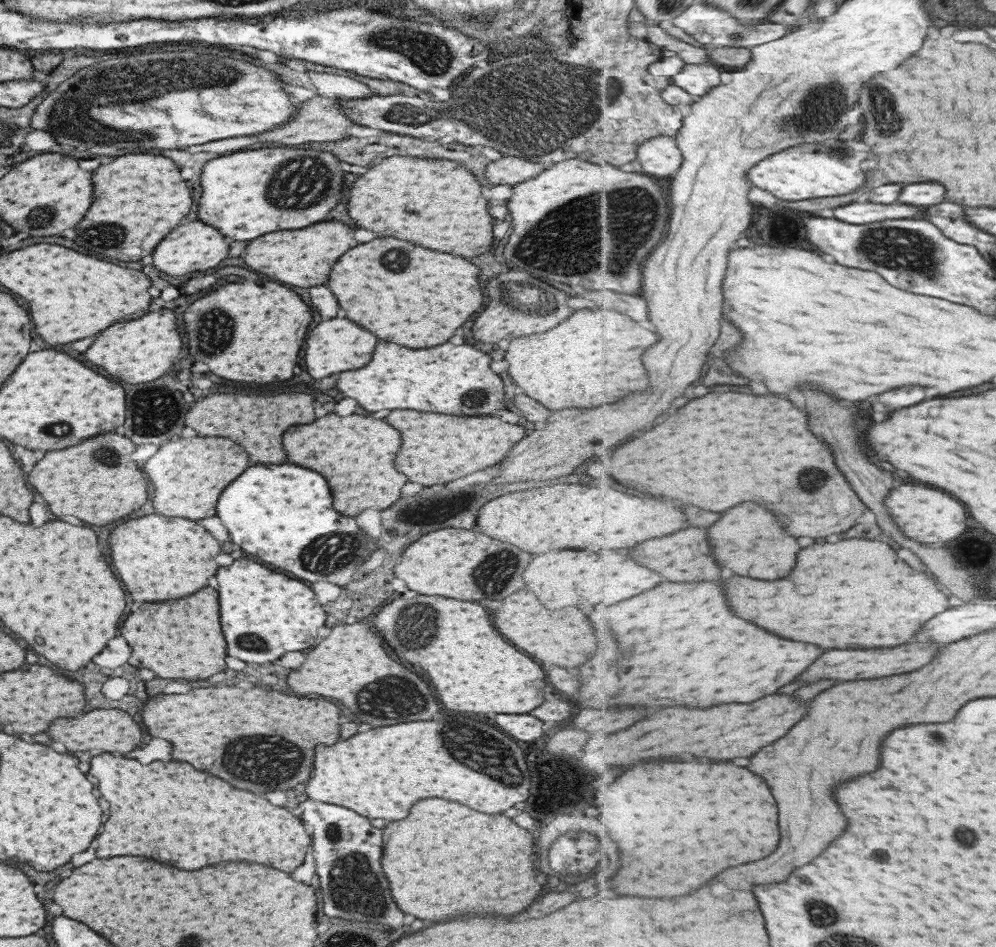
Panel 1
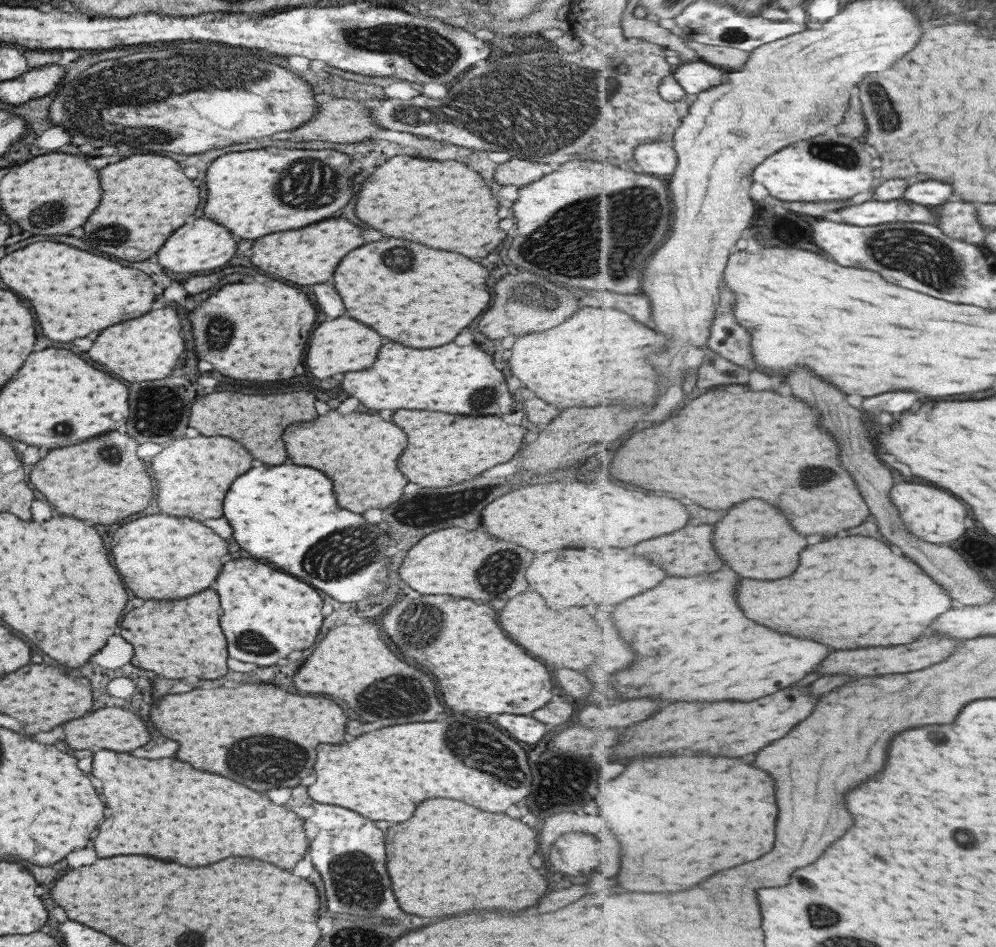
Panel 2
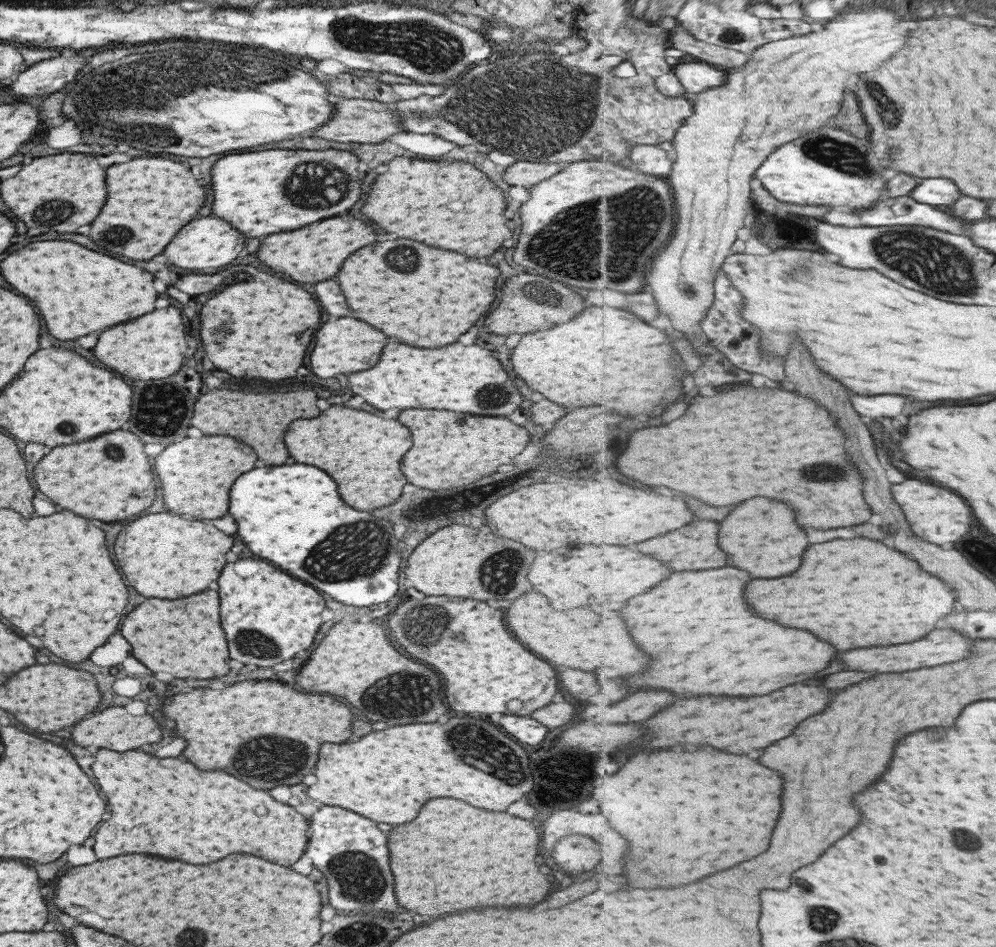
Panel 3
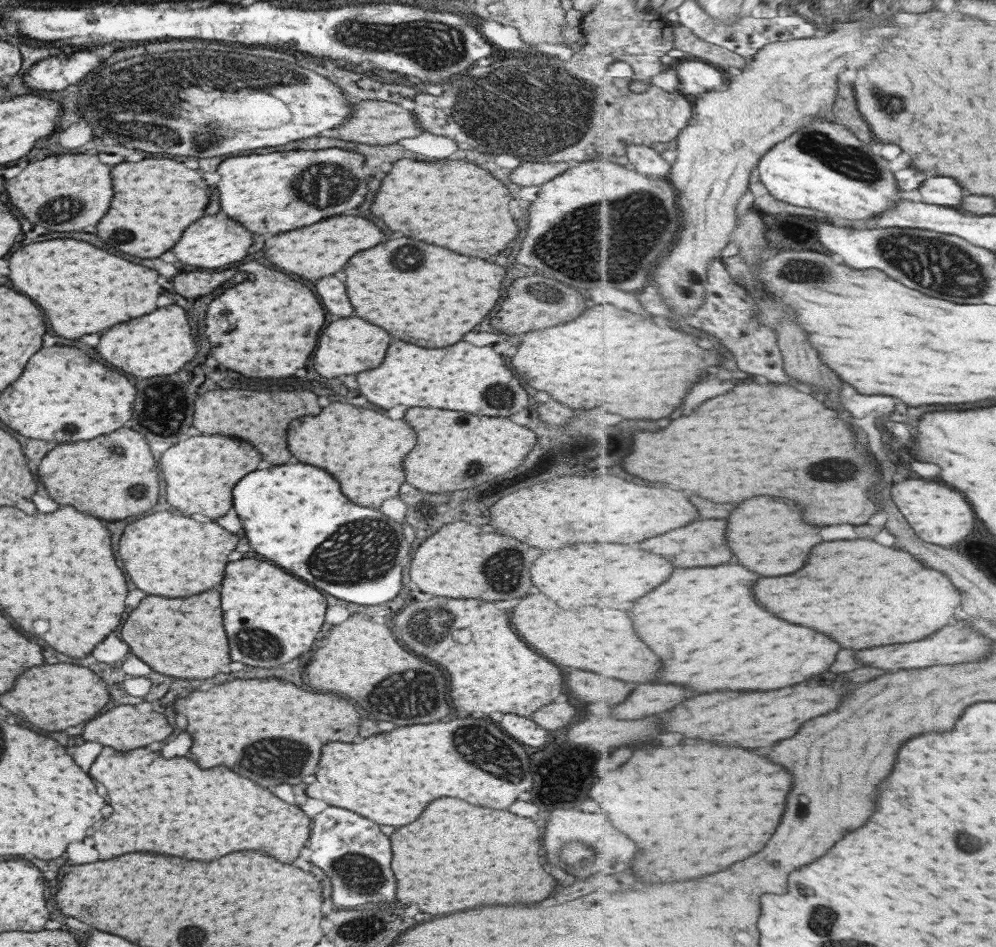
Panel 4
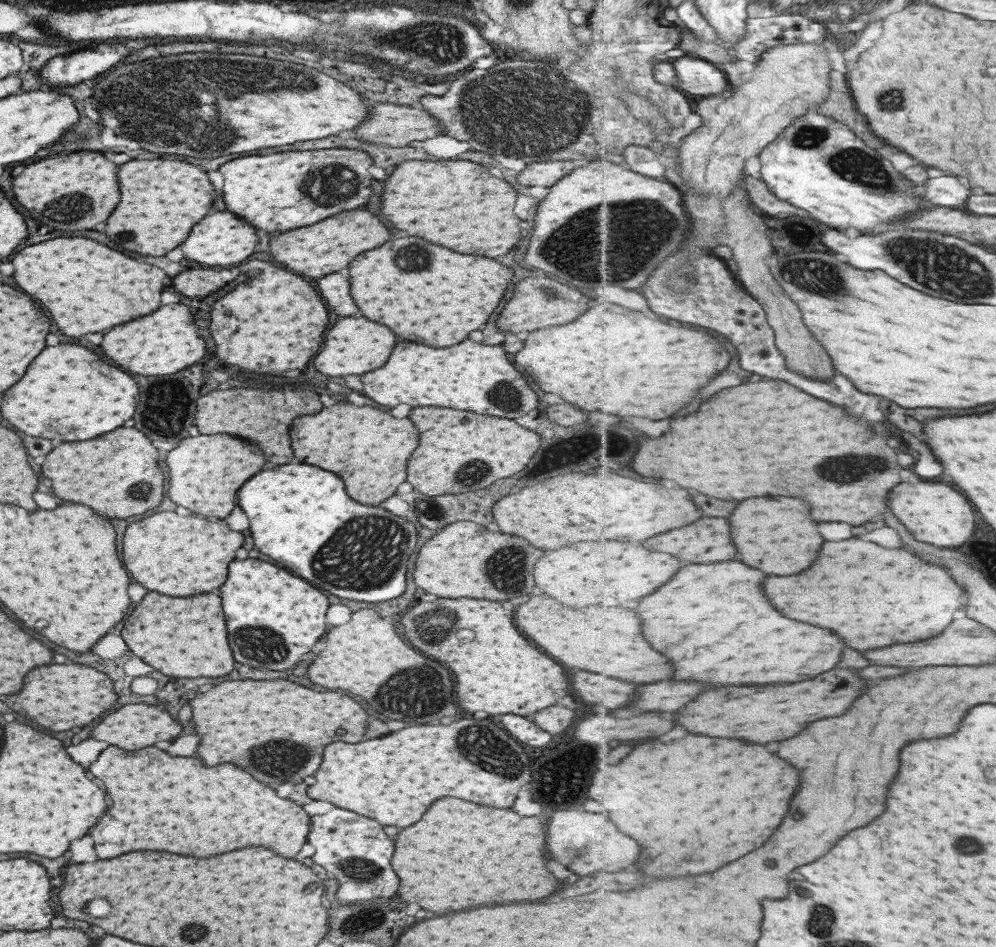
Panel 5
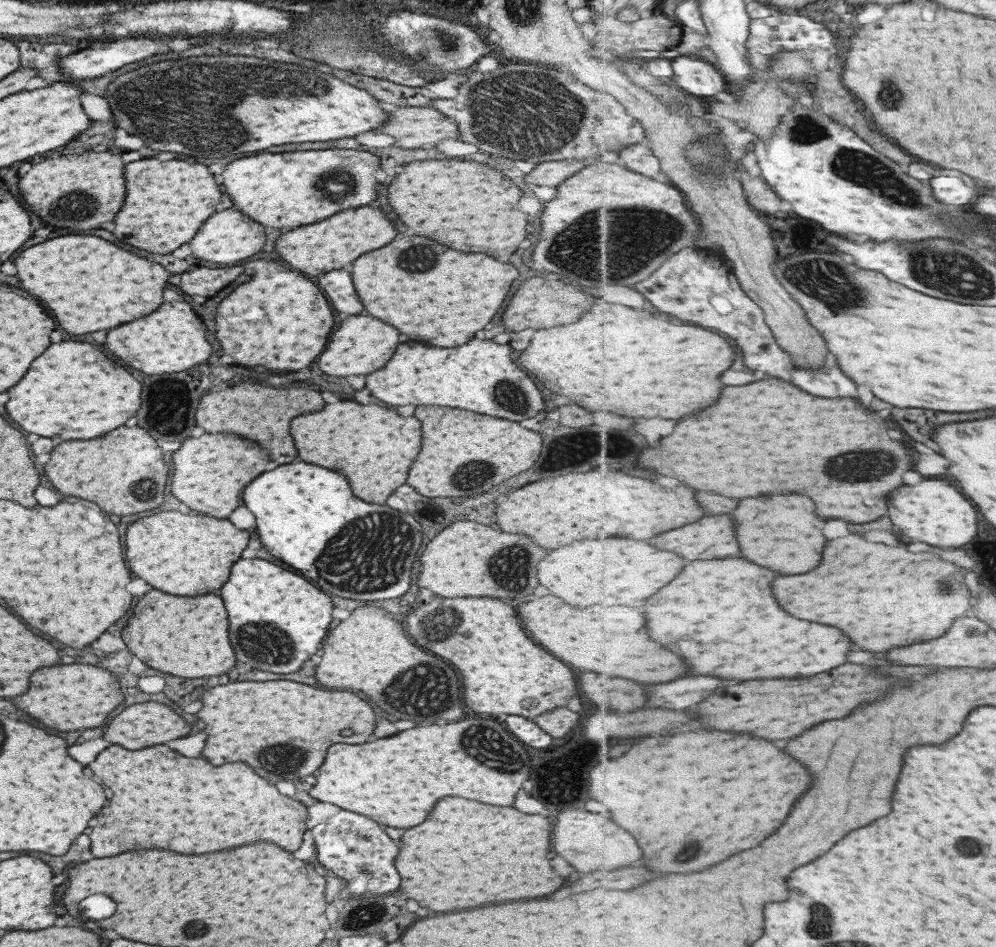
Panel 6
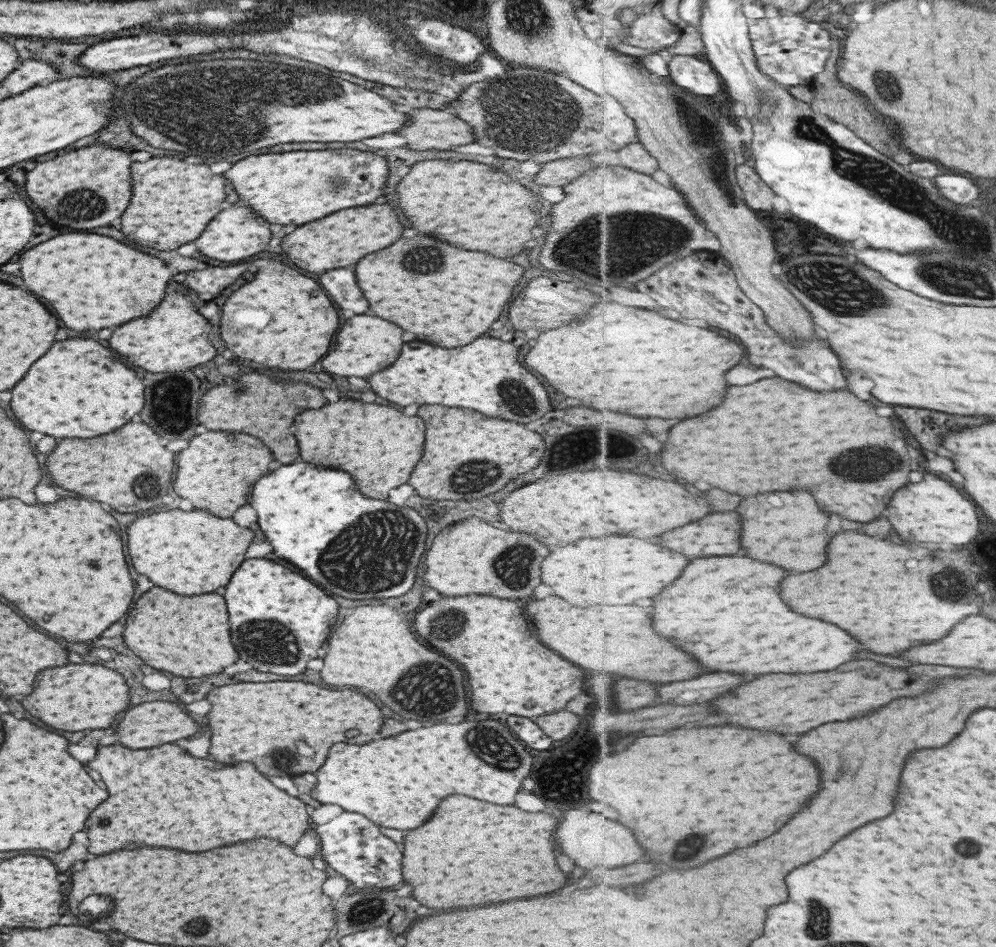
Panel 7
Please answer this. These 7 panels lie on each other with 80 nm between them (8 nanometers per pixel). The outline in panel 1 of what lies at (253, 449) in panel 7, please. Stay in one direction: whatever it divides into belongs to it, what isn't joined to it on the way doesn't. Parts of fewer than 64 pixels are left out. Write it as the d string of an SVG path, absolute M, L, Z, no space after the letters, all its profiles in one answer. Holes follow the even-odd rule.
M179 438L163 444L145 464L143 470L153 486L153 508L163 516L181 516L201 520L215 514L219 492L239 476L249 464L241 446L227 438Z

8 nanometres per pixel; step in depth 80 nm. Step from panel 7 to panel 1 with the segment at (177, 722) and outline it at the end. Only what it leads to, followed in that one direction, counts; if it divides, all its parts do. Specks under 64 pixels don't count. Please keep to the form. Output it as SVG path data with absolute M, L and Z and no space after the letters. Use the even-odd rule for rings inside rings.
M91 710L81 718L69 720L53 720L49 726L49 736L53 742L61 742L69 752L85 752L85 750L101 750L101 752L129 752L141 740L139 726L121 710Z

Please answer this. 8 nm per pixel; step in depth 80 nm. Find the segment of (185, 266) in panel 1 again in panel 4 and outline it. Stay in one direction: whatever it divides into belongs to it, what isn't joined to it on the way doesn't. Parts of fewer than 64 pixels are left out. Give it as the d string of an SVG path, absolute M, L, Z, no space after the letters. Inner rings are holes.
M223 214L215 216L201 216L197 222L187 226L187 230L181 234L179 242L171 248L175 258L181 264L195 266L195 268L221 268L225 264L237 262L247 254L247 246L251 246L253 238L247 230L243 230L239 224L229 220Z

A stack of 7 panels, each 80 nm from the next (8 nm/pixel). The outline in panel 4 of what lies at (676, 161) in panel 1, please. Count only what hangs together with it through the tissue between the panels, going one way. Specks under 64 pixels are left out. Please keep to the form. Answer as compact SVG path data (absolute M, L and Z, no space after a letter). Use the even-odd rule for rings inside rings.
M645 145L629 146L624 161L633 162L629 164L632 168L649 176L668 178L671 172L671 163L661 156L661 152Z

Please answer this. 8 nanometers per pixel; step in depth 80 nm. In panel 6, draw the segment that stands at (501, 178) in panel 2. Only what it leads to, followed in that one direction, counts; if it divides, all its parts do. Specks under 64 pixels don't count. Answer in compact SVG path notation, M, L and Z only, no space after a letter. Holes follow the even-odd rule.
M582 159L538 162L525 176L525 182L535 184L535 186L557 186L584 166L585 160Z

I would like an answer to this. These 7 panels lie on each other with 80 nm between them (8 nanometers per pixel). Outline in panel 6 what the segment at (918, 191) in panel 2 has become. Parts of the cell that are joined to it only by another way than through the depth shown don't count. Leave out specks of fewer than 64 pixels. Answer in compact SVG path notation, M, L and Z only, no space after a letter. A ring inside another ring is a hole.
M939 176L929 180L934 189L935 198L943 204L951 206L969 206L976 200L975 192L963 178L953 178L953 176Z

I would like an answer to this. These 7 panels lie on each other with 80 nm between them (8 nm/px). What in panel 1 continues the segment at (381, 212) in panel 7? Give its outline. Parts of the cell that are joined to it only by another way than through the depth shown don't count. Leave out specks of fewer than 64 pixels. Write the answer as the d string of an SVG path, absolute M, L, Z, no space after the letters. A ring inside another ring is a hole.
M317 222L315 226L307 226L303 230L283 230L283 232L263 234L247 244L243 262L249 268L291 286L299 286L299 288L317 286L327 280L331 264L339 258L339 254L343 254L351 246L357 246L351 234L353 230L339 222Z

